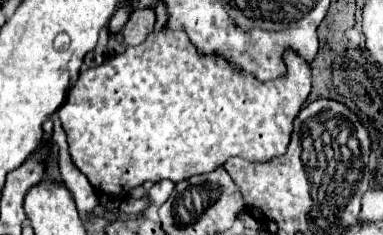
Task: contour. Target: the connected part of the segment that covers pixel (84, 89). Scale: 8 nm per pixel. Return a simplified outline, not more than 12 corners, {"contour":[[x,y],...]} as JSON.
{"contour":[[184,32],[80,72],[68,154],[122,200],[286,152],[312,88]]}

